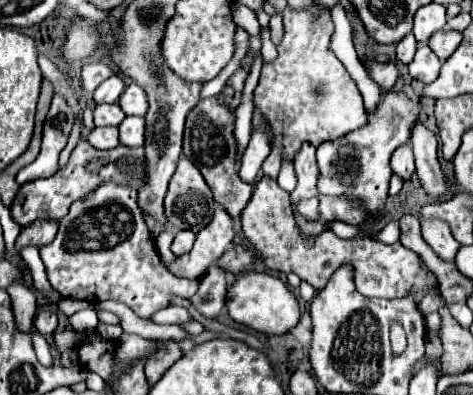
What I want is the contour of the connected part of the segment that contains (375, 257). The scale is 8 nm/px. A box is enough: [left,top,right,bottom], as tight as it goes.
[240,176,440,304]

